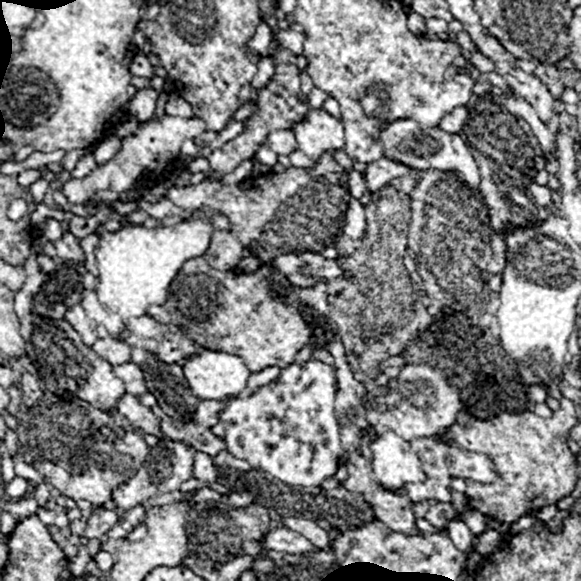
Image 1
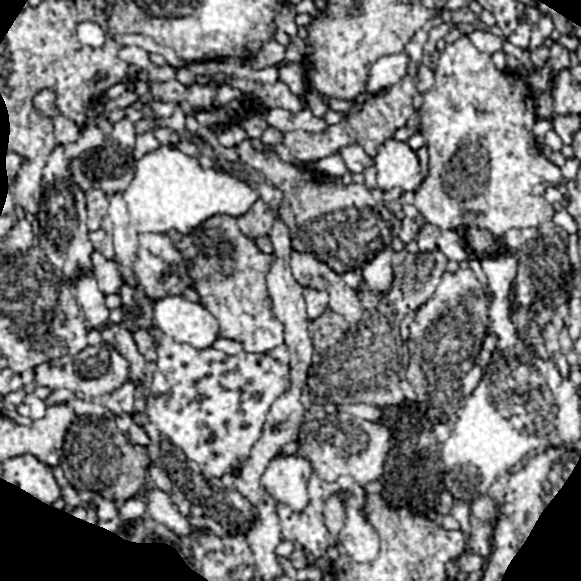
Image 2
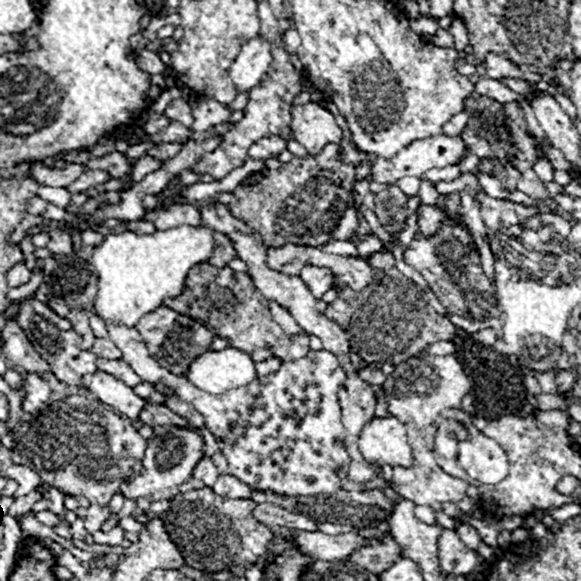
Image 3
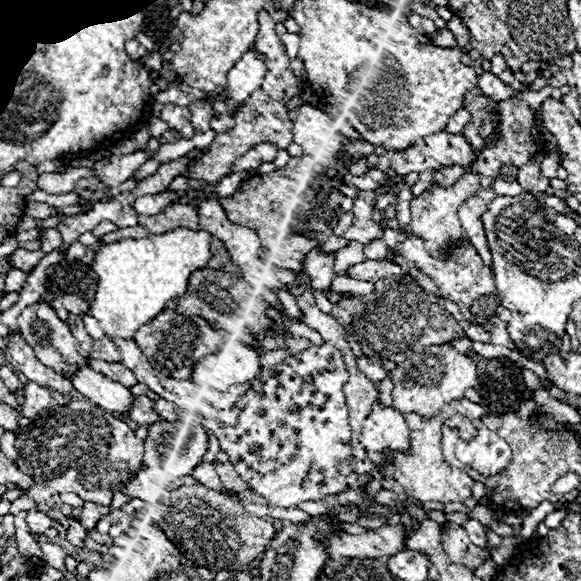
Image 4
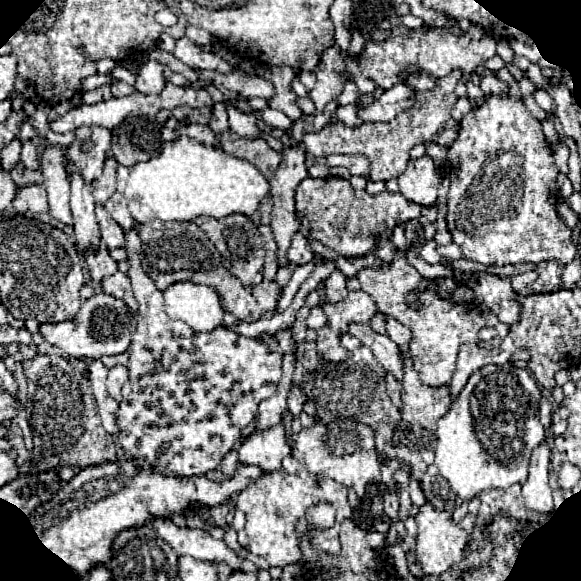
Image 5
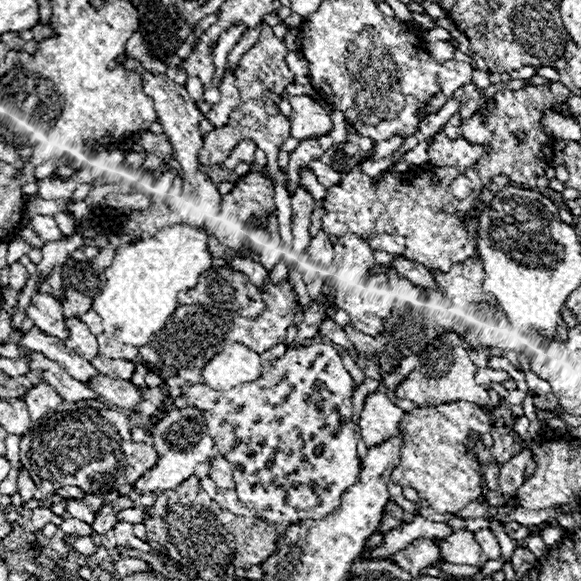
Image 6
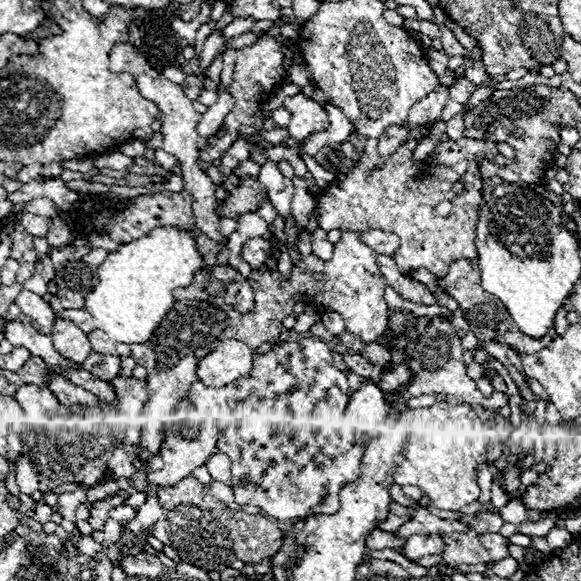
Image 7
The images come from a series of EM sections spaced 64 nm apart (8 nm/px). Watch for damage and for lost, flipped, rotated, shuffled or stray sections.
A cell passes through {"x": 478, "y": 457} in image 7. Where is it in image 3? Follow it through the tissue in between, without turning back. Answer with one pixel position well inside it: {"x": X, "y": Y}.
{"x": 425, "y": 483}

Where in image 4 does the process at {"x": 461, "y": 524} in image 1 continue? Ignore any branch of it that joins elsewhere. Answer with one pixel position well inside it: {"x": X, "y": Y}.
{"x": 478, "y": 534}

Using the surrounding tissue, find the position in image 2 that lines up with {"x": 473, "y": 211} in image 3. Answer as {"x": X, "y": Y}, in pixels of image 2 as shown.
{"x": 487, "y": 320}

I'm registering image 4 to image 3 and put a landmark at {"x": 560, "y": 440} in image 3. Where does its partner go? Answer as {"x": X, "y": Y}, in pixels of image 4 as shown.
{"x": 562, "y": 437}

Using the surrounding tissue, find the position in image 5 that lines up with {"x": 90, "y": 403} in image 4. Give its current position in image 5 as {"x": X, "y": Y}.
{"x": 70, "y": 237}

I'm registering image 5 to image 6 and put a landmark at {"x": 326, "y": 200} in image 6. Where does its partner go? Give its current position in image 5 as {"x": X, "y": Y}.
{"x": 379, "y": 251}

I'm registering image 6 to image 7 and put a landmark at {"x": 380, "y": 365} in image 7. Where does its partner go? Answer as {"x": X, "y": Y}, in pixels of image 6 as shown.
{"x": 388, "y": 367}

